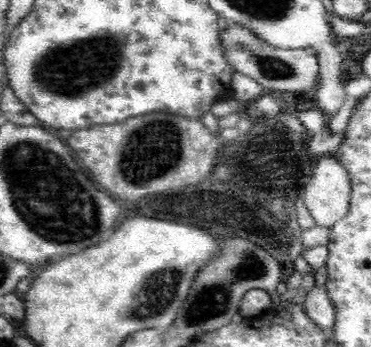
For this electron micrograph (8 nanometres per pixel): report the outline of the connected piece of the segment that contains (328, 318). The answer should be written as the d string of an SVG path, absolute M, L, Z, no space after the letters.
M313 286L306 293L303 308L307 316L320 327L320 329L334 329L337 318L335 318L335 304L327 294L327 288L324 286Z

